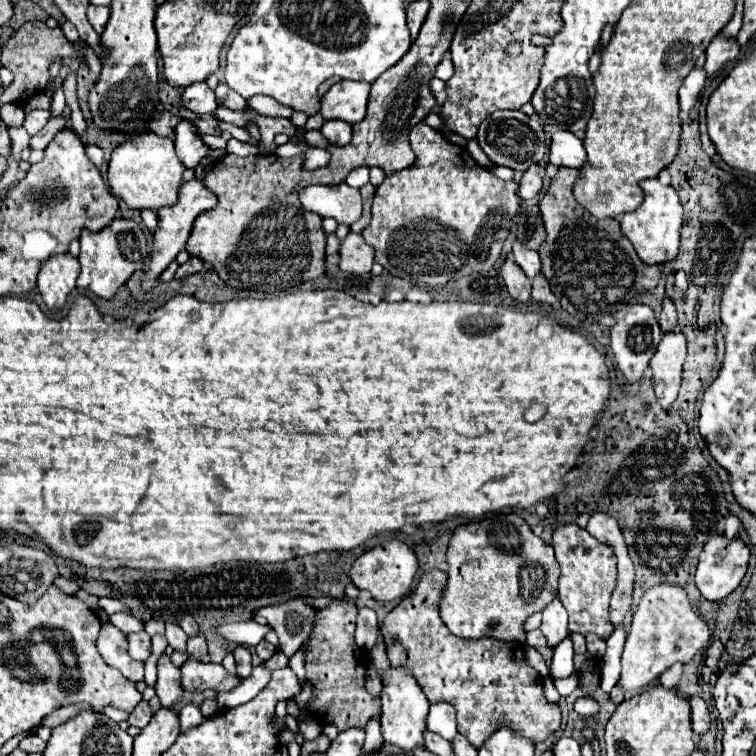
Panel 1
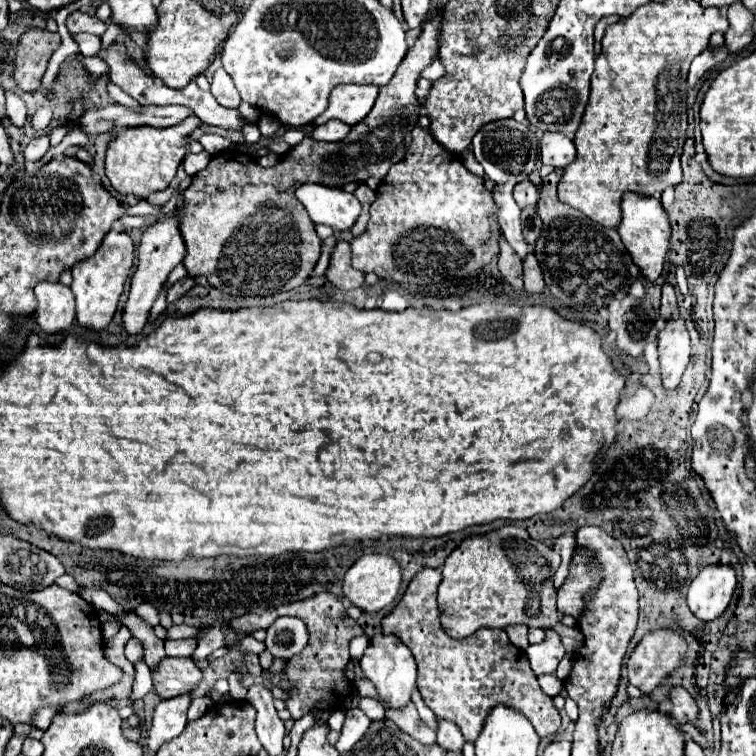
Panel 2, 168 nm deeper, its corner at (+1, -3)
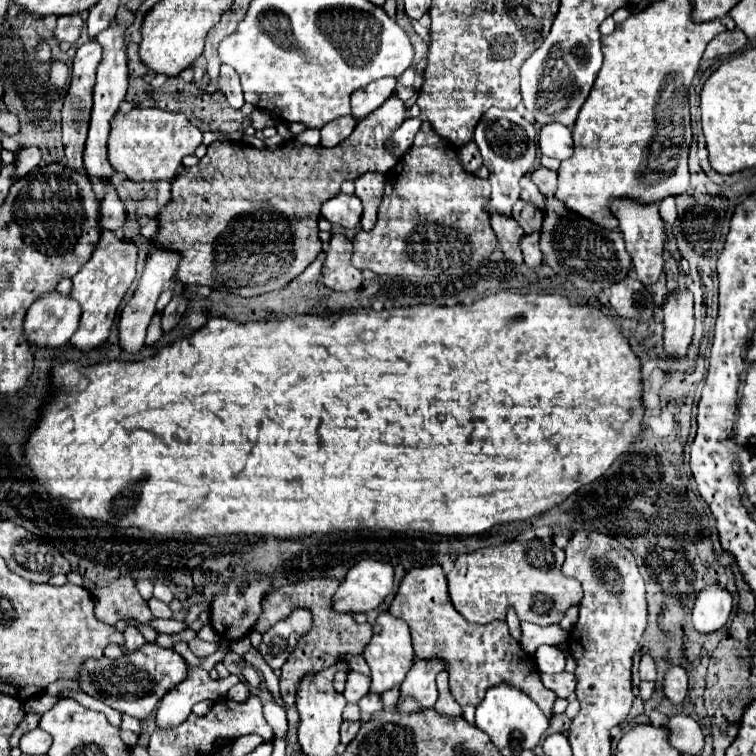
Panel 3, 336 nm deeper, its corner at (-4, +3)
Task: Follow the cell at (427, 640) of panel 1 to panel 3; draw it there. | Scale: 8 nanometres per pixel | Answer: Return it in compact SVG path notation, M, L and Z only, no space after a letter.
M439 564L409 570L399 584L389 612L409 624L417 658L435 656L447 662L451 694L461 706L477 706L483 700L487 688L507 682L531 696L531 700L537 702L539 708L551 718L551 708L557 696L553 696L553 692L541 684L535 660L525 654L517 640L509 634L507 622L497 620L491 624L473 624L463 620L449 600L447 578Z

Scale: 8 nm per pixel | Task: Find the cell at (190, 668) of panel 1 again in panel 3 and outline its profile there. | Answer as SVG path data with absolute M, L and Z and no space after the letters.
M145 642L139 650L127 652L117 660L109 660L105 656L101 660L87 660L85 668L81 668L79 672L77 684L85 694L105 702L107 706L125 712L137 720L147 720L157 708L157 702L173 686L185 680L187 668L189 668L187 662L171 648Z

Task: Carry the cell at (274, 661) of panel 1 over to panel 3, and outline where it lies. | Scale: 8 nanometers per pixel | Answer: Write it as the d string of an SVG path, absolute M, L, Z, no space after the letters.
M189 668L189 676L177 684L177 688L167 692L159 702L157 726L171 728L181 724L191 714L193 704L201 700L221 700L225 698L227 690L238 682L239 678L233 674L227 678L211 680L203 668Z

